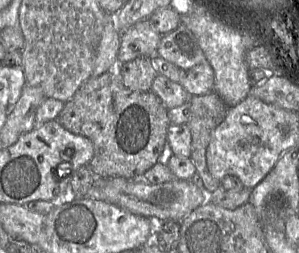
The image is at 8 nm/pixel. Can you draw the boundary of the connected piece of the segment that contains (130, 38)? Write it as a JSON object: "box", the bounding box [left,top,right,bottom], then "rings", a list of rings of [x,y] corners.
{"box":[118,20,161,63],"rings":[[[142,20],[124,31],[120,36],[118,62],[126,63],[138,57],[151,57],[157,54],[161,35],[148,20]]]}

